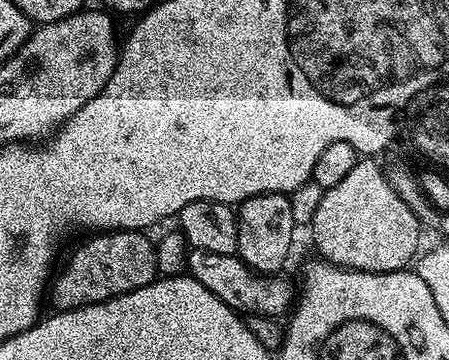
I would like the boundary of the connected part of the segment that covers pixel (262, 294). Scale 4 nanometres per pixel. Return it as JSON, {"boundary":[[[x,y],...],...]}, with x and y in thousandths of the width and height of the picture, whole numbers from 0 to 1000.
{"boundary":[[[425,692],[416,708],[414,756],[430,775],[439,775],[448,797],[474,808],[483,831],[492,831],[514,858],[541,875],[584,869],[588,881],[621,886],[633,878],[630,867],[637,872],[650,856],[661,825],[659,794],[655,803],[630,764],[579,764],[566,747],[557,747],[530,708],[503,714],[474,697]]]}

